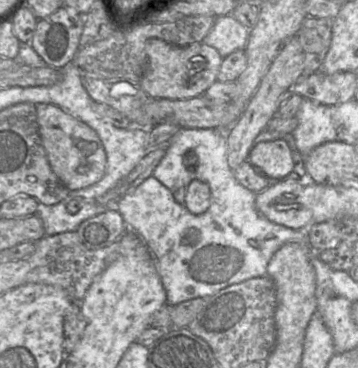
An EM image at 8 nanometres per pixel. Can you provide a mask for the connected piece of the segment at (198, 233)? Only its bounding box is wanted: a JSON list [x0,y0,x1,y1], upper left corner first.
[117,128,310,305]

